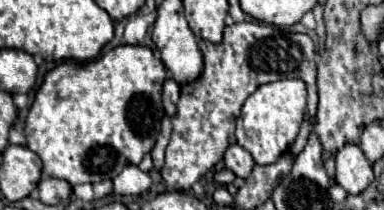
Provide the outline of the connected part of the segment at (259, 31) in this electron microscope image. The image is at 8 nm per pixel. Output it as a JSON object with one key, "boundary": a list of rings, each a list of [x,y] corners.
{"boundary":[[[243,21],[235,23],[231,27],[225,27],[223,41],[211,43],[211,41],[199,41],[199,49],[203,53],[205,67],[201,75],[181,87],[181,99],[177,103],[177,113],[173,115],[173,133],[171,141],[167,145],[165,153],[165,165],[161,169],[163,181],[169,189],[175,191],[191,191],[191,187],[213,167],[223,159],[223,153],[229,145],[235,143],[235,121],[241,115],[241,107],[245,99],[261,85],[273,83],[279,79],[301,79],[307,85],[309,91],[309,103],[307,103],[307,115],[315,123],[317,113],[317,63],[315,63],[315,45],[309,35],[303,33],[283,33],[275,25],[265,25],[257,21]]]}

